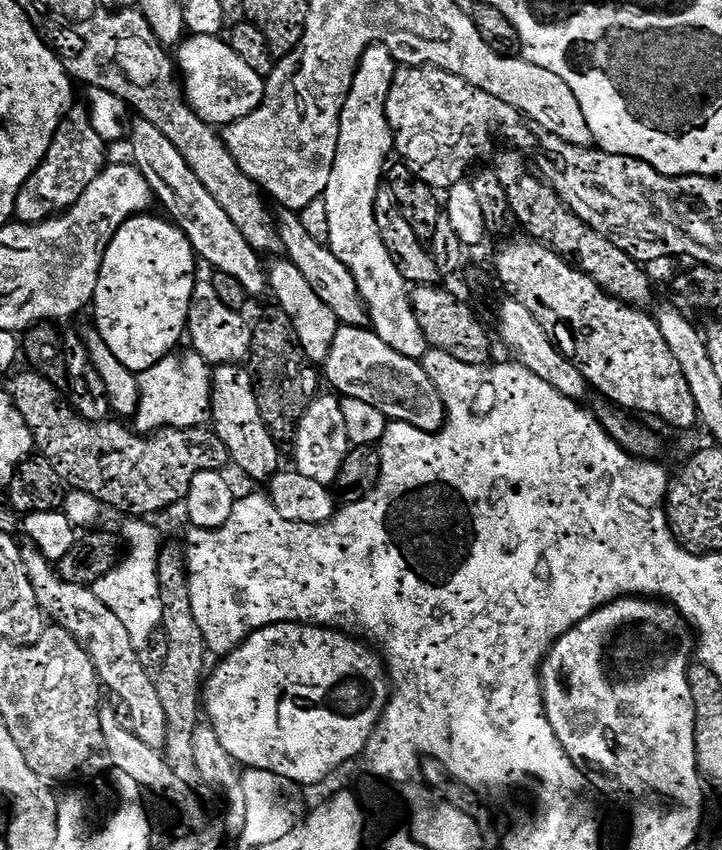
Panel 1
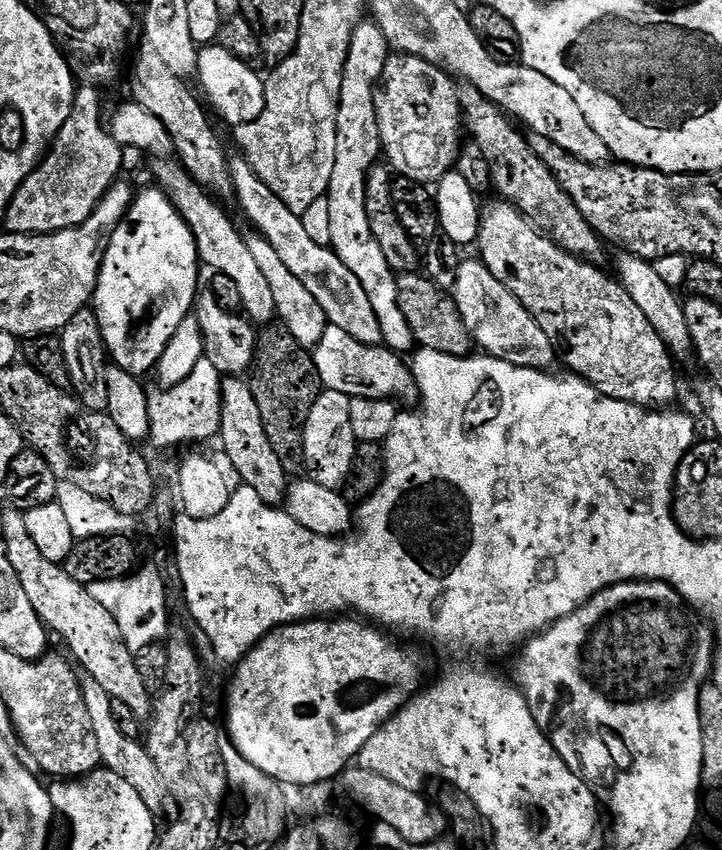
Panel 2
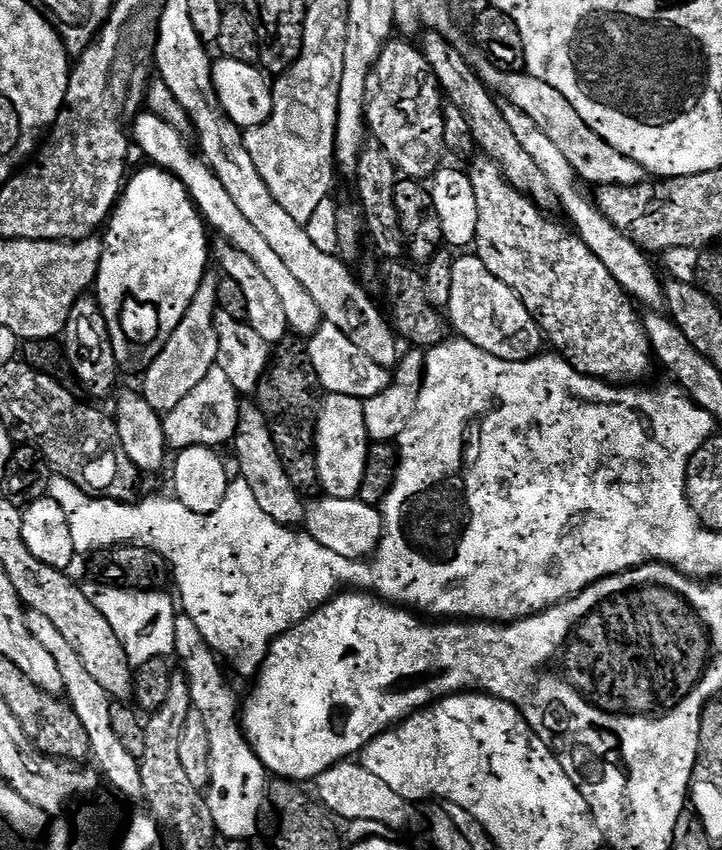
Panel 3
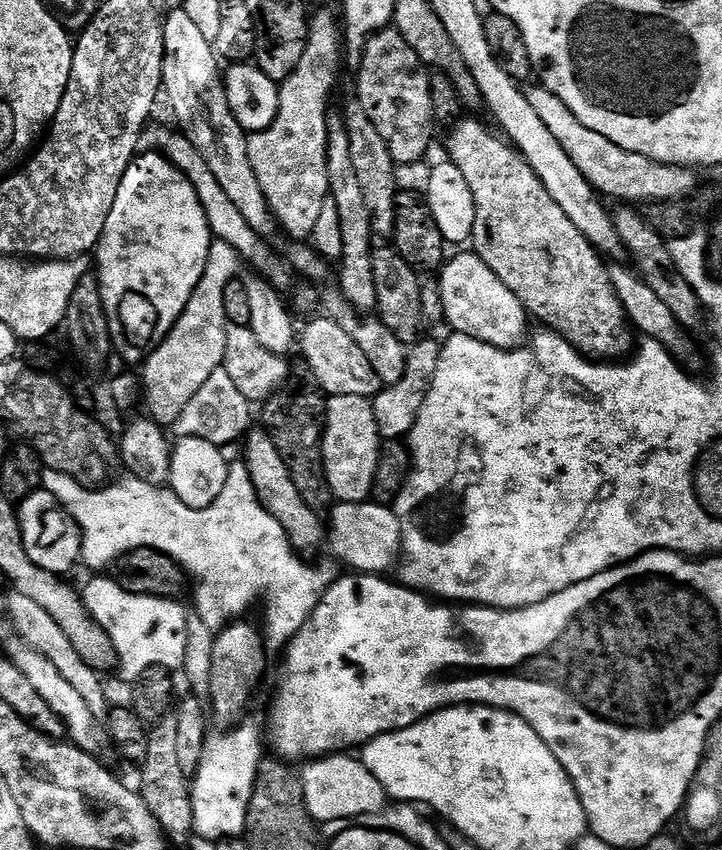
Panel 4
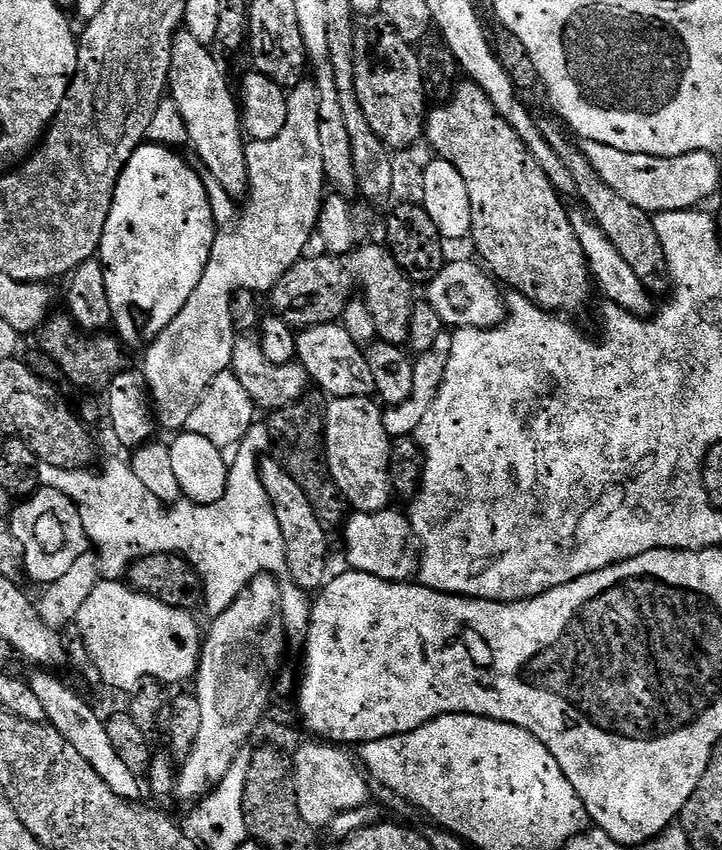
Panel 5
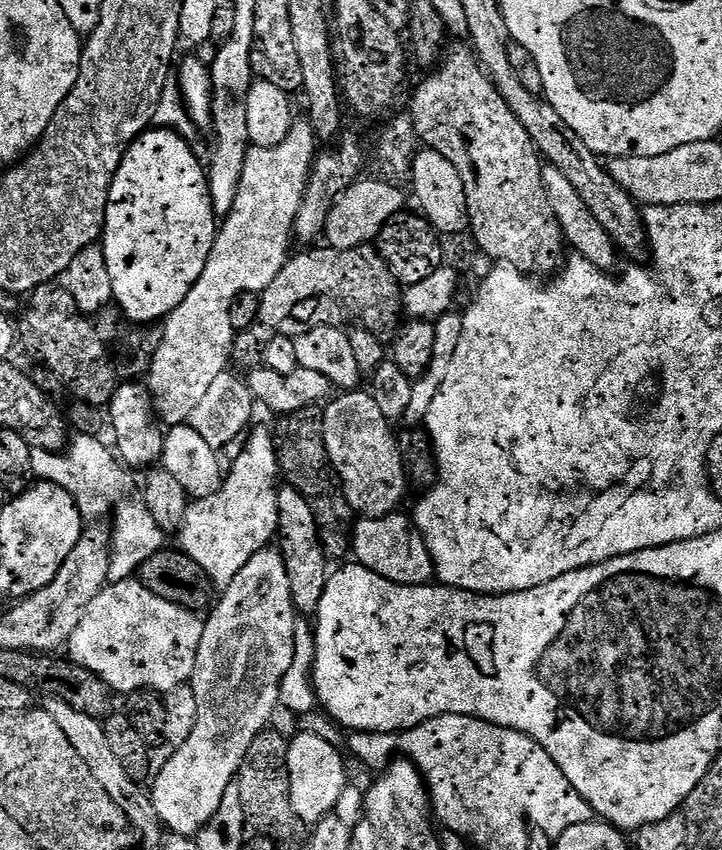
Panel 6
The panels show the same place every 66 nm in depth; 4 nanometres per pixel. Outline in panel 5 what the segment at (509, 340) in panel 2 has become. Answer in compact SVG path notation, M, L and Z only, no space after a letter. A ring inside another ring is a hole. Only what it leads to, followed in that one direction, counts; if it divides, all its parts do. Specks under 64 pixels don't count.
M468 260L445 263L444 269L427 281L427 303L449 329L496 328L506 319L506 300L503 295L500 297L497 281L479 263L476 264Z

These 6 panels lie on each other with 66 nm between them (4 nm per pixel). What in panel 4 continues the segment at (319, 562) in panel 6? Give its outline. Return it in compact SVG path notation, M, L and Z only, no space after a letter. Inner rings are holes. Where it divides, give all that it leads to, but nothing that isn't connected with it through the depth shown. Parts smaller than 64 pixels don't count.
M249 431L243 441L243 463L248 466L250 482L262 502L262 506L282 526L292 547L301 554L308 554L326 540L326 524L320 521L321 513L317 509L306 506L306 498L294 486L294 478L290 478L290 470L286 470L286 462L282 462L282 454L278 454L278 446L269 438L267 431Z

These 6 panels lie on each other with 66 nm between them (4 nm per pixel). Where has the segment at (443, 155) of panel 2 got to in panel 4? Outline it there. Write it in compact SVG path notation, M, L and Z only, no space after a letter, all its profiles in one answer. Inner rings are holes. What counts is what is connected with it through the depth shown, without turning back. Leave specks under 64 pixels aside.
M389 26L369 36L368 45L358 65L360 77L356 80L355 95L362 110L374 122L378 134L390 146L390 154L397 165L416 164L432 144L432 127L437 127L434 105L431 101L431 75L418 54L395 27Z

